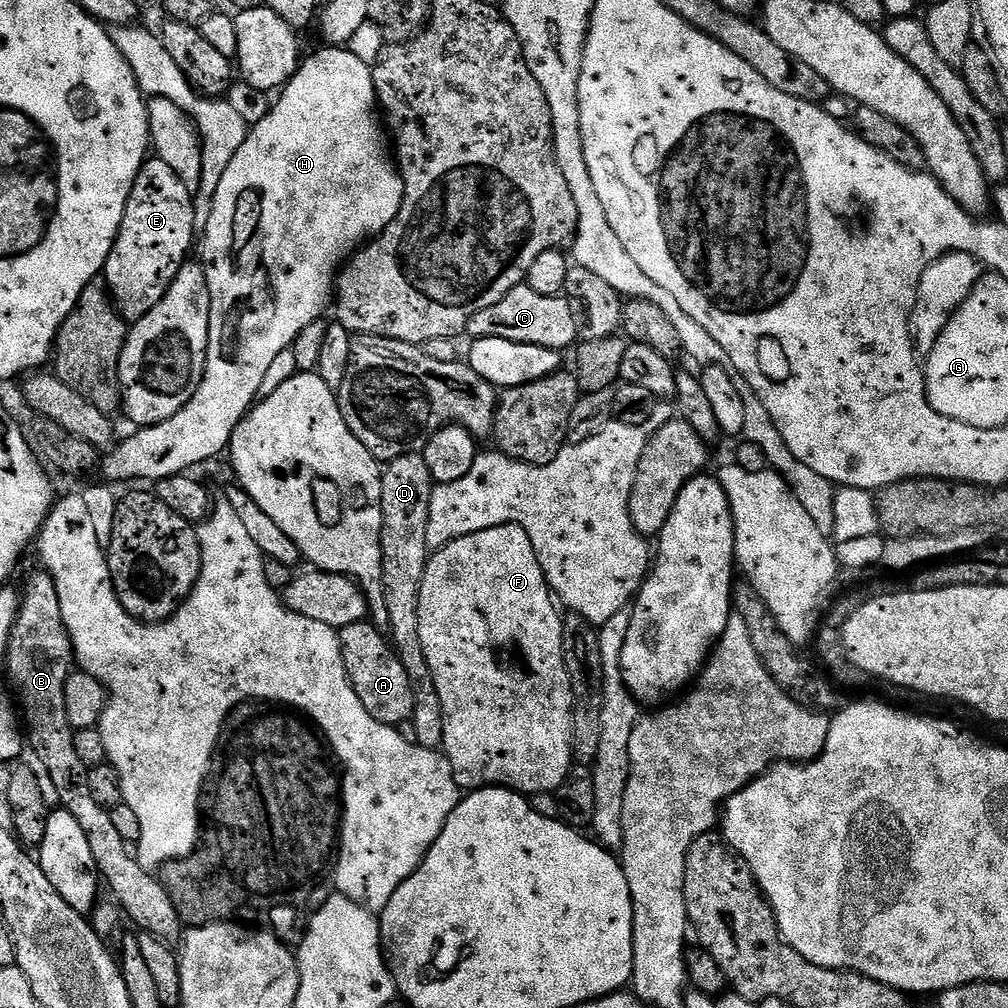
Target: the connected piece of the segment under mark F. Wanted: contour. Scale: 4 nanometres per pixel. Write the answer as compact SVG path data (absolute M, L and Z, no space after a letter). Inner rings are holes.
M503 524L494 526L490 530L482 530L478 534L466 534L466 538L458 538L444 548L435 549L429 555L426 574L422 574L422 590L418 598L418 638L422 638L422 650L426 654L426 662L430 662L430 670L434 674L434 686L438 686L438 698L442 698L442 714L444 715L442 751L448 757L452 767L454 782L462 790L495 786L511 788L513 792L521 794L555 793L573 771L572 683L570 674L566 670L564 651L562 650L563 629L564 621L561 609L542 574L538 554L534 554L534 545L530 543L530 534L526 534L526 530L522 526ZM504 644L508 644L508 648L520 648L520 652L524 652L524 656L528 656L528 668L532 668L532 672L504 672L504 668L496 668L496 664L492 664L492 652L496 652L496 648L504 648Z

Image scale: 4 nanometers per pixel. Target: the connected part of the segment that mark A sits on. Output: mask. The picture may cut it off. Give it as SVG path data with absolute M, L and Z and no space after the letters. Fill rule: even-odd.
M372 622L351 624L339 629L338 635L346 674L358 694L358 699L362 701L362 706L370 710L370 718L393 726L412 718L414 694L410 690L410 678L389 637Z

